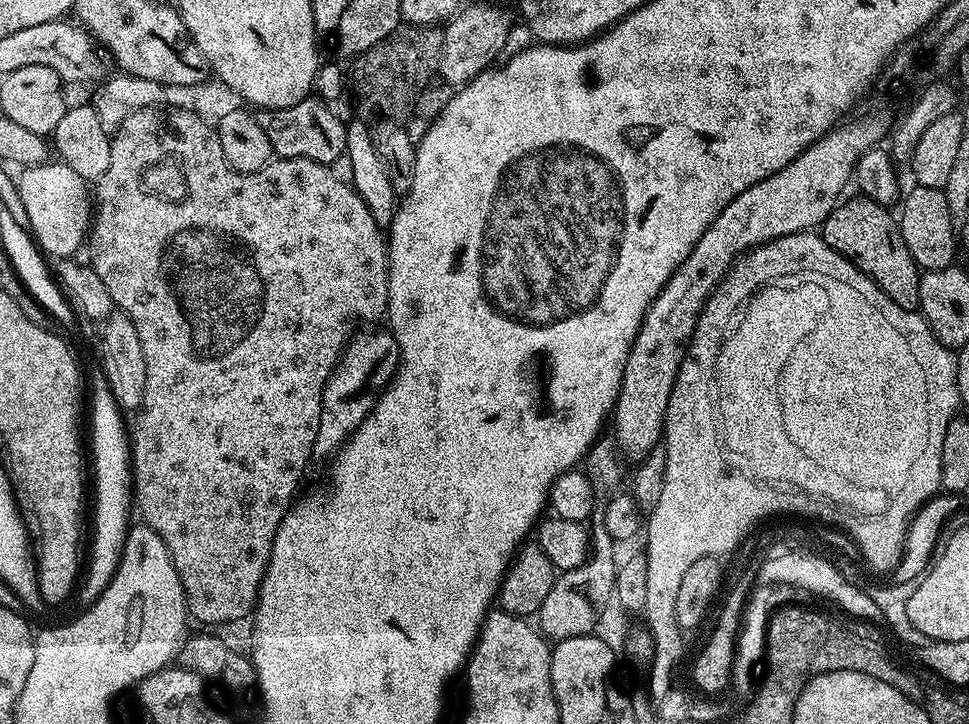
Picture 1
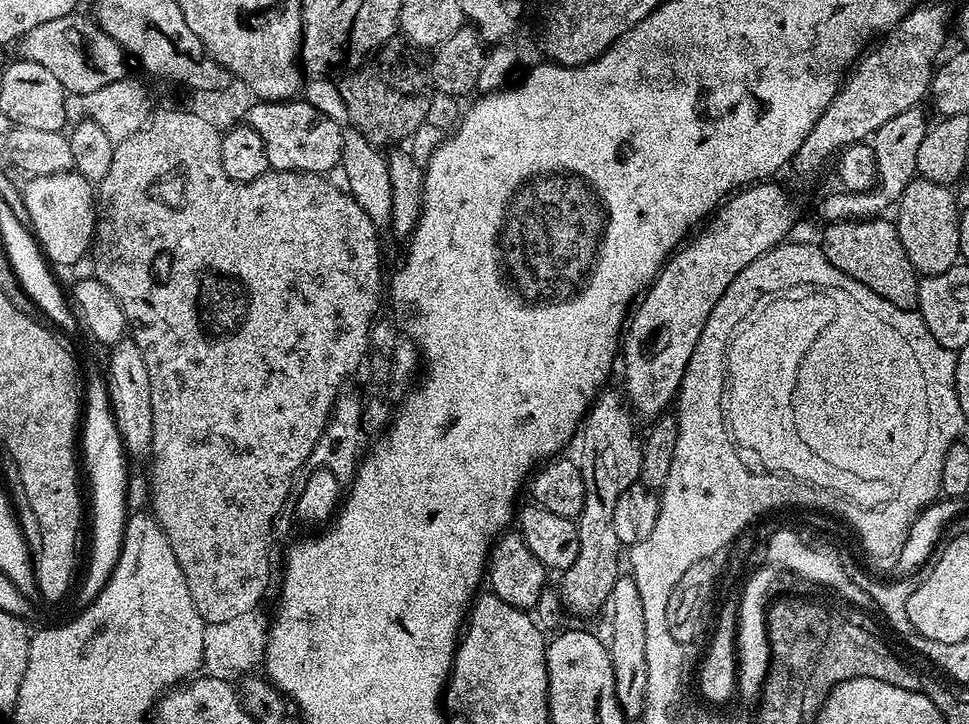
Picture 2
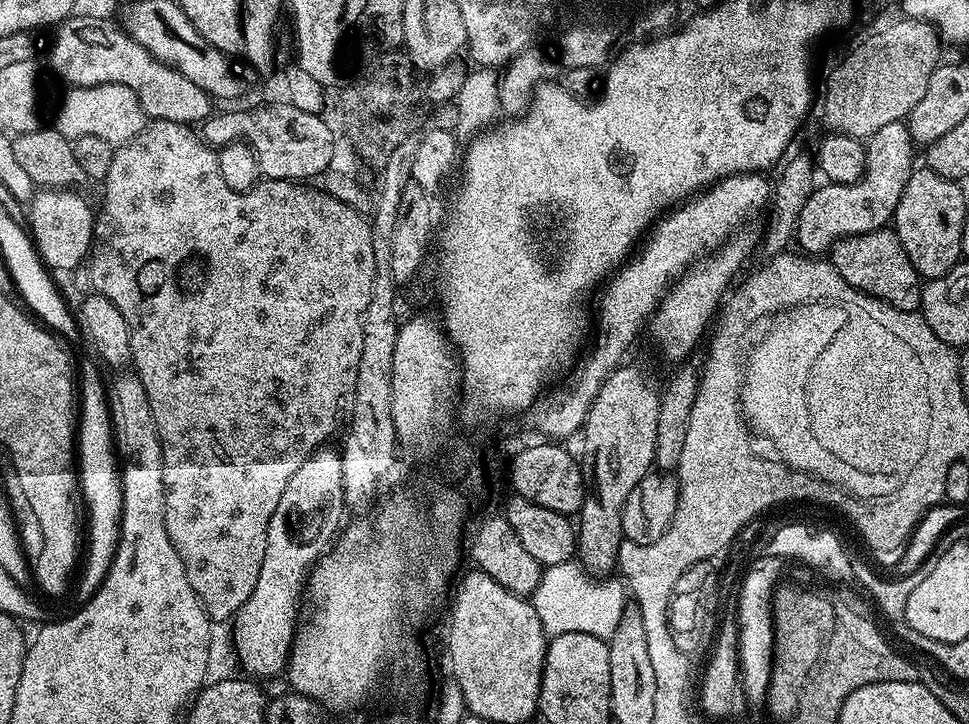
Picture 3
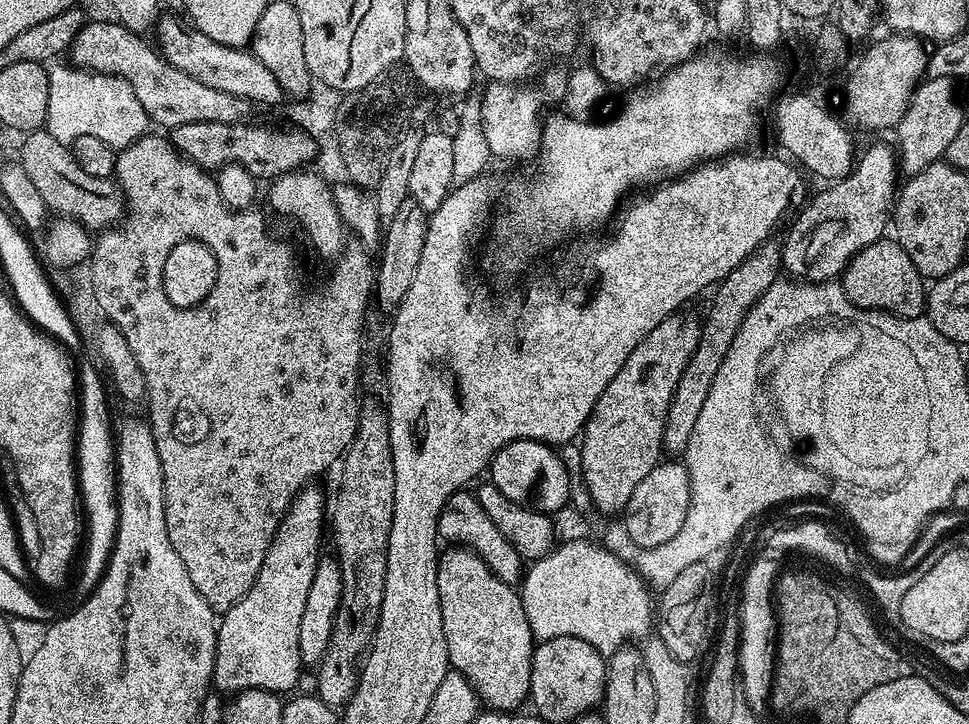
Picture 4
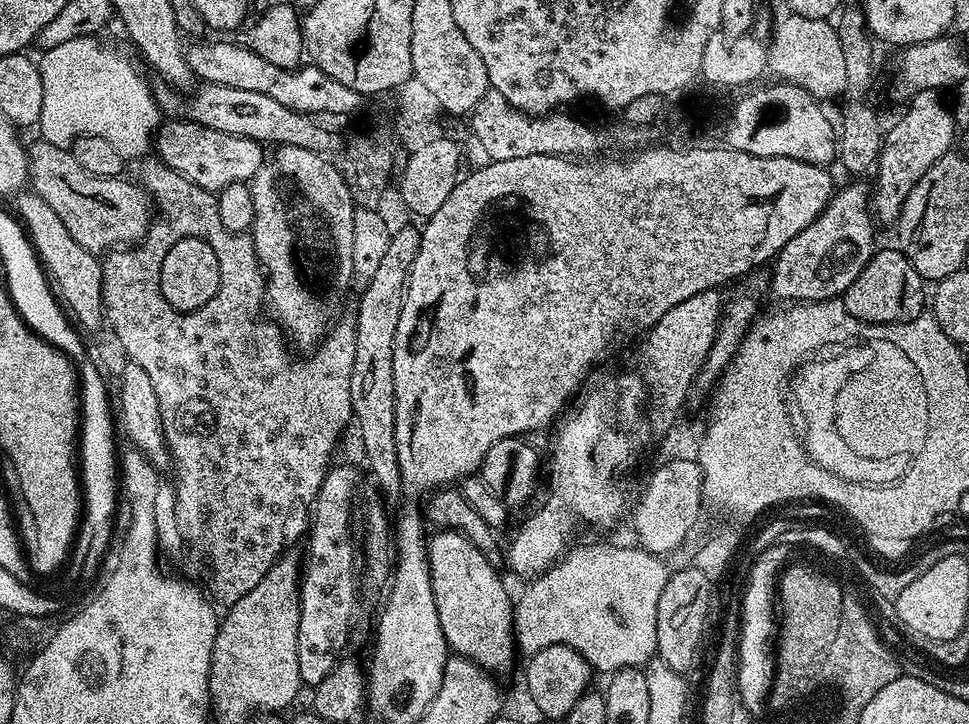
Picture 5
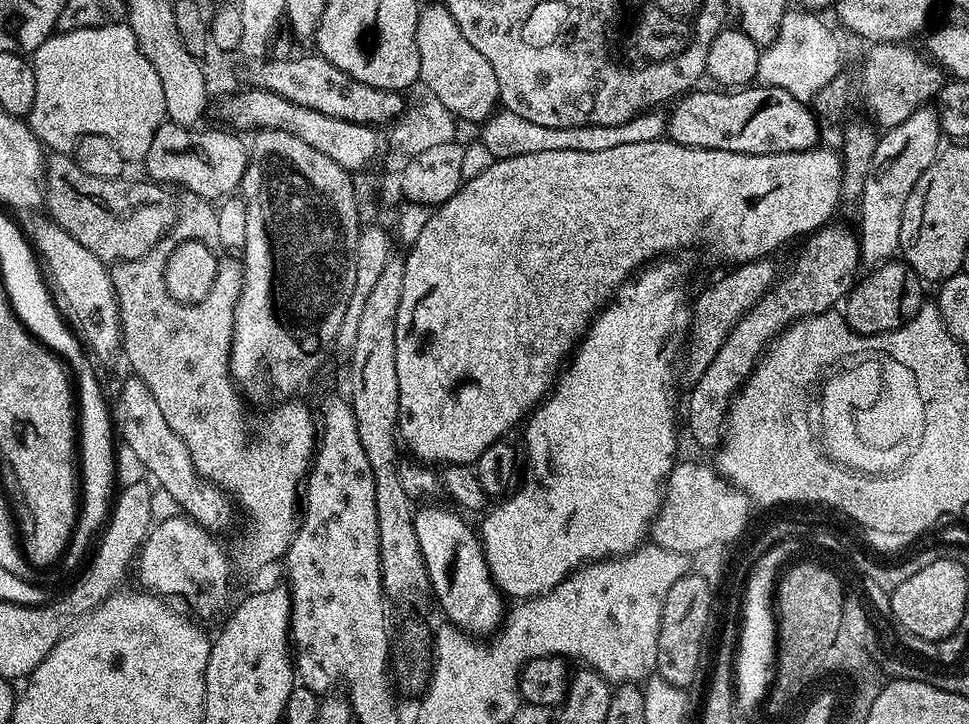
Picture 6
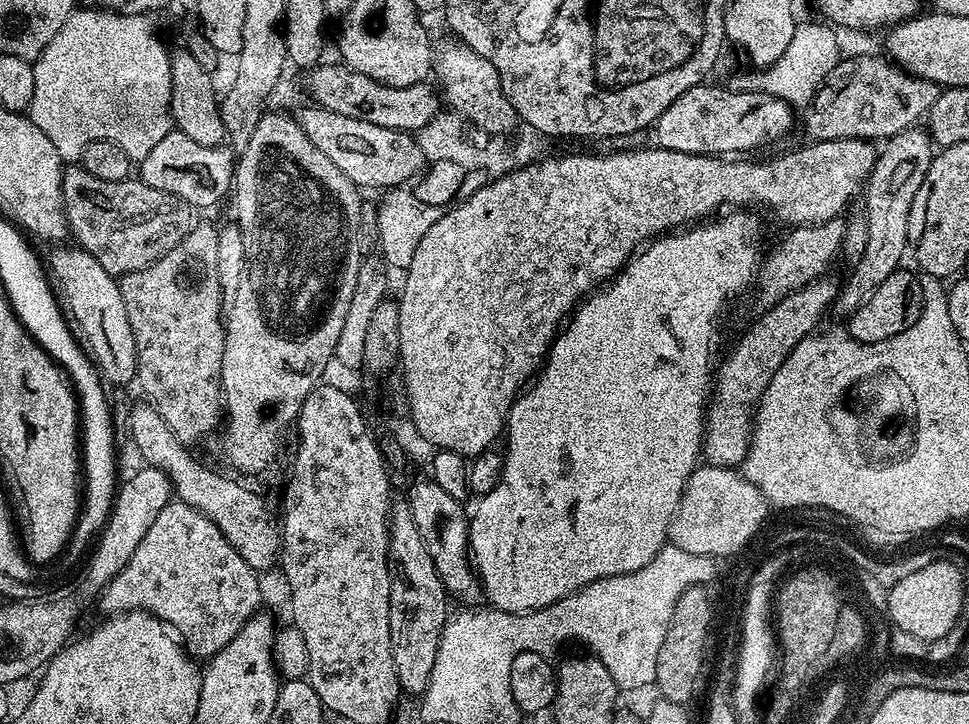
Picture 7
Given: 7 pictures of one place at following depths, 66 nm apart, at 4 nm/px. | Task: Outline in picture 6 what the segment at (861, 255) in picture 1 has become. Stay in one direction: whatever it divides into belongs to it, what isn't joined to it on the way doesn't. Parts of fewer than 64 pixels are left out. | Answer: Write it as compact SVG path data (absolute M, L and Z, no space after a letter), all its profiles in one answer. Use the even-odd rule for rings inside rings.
M889 262L873 267L869 272L872 273L868 277L865 275L853 287L842 304L844 321L854 331L862 335L893 332L894 329L901 328L902 325L910 322L920 313L920 307L926 303L926 296L924 296L925 285L909 264Z

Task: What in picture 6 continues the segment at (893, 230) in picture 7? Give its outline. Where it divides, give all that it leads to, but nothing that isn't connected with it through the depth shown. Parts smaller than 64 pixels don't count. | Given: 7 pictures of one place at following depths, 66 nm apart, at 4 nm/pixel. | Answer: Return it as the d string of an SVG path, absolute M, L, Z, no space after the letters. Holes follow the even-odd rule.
M932 106L914 110L906 122L887 129L879 137L858 207L861 265L879 266L889 263L895 257L892 255L900 252L902 210L906 210L906 198L910 198L910 190L914 190L918 178L922 178L925 170L936 161L942 148L940 140L940 118Z

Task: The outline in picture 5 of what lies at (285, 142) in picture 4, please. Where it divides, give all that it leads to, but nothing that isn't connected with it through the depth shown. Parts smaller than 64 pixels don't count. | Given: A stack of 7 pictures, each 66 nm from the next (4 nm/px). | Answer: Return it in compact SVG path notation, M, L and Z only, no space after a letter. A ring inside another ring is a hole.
M168 118L161 123L154 137L154 152L170 170L182 174L190 182L216 194L231 184L251 181L266 159L265 145L257 140L234 134L222 134L222 130L210 130L187 118Z

